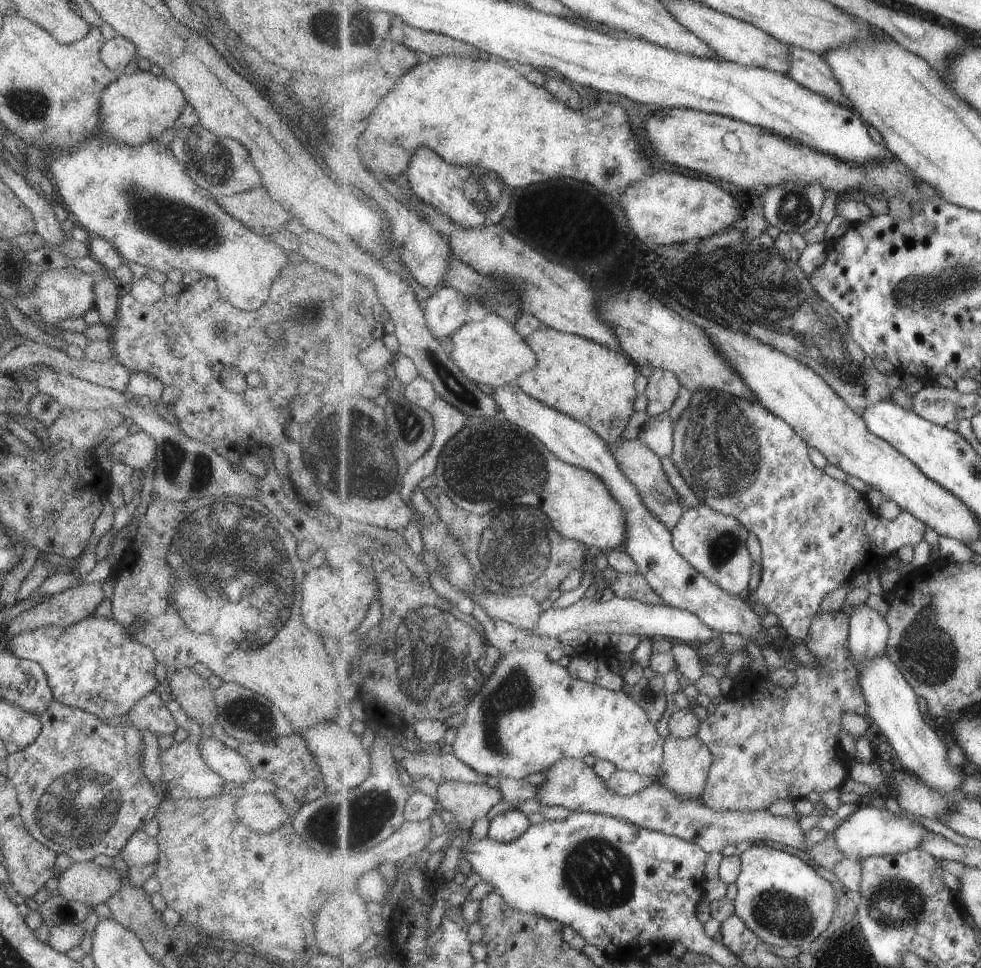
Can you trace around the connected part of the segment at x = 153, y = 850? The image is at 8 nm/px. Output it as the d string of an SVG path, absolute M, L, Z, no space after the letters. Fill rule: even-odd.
M141 829L127 840L119 856L128 868L139 868L143 864L155 864L158 845L155 839Z

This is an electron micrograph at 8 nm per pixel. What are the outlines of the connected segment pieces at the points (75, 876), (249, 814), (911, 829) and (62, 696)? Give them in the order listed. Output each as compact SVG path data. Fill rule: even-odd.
M92 861L71 863L57 879L56 890L63 900L91 908L105 904L120 888L119 874L113 868L101 868Z
M243 791L234 803L236 818L251 831L259 833L271 833L284 823L290 823L287 812L277 797L262 792Z
M860 805L855 812L847 818L833 832L836 837L838 850L846 857L867 859L873 856L895 855L907 853L920 848L920 843L928 834L928 830L921 824L915 824L911 818L895 816L891 810L873 808L873 806Z
M89 616L67 627L47 626L24 631L9 640L3 639L3 642L15 657L35 662L41 666L47 678L52 699L63 705L82 709L99 719L110 719L128 713L131 706L152 692L158 683L154 676L156 661L152 651L131 639L133 632L135 632L135 627L130 625L125 629L113 618L95 619Z

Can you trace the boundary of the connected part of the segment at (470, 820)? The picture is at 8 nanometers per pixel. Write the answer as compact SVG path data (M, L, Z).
M443 780L437 784L439 804L454 814L458 826L471 833L479 817L488 815L504 800L502 792L491 786Z

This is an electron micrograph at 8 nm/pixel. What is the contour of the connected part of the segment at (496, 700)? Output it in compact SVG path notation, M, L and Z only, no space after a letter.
M512 650L511 652L503 651L503 660L499 662L497 670L491 674L491 678L487 680L487 686L483 686L483 690L479 690L479 694L475 694L475 698L471 700L469 706L463 710L462 714L453 714L442 720L447 728L454 728L457 730L456 737L452 743L454 748L454 756L462 759L463 762L468 763L477 772L489 777L497 777L500 780L511 778L522 780L527 778L530 774L536 772L547 772L557 762L564 759L583 759L585 756L592 755L597 760L613 762L617 769L624 769L625 771L636 771L643 775L650 775L657 778L664 762L664 743L666 740L661 738L661 734L657 732L657 726L651 721L650 715L647 711L639 706L635 699L625 694L622 690L613 691L607 687L599 686L598 684L591 684L585 680L579 680L570 673L568 667L561 666L559 662L551 662L549 656L543 650Z

